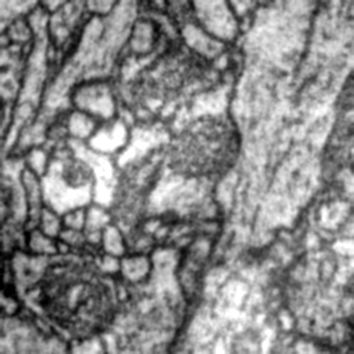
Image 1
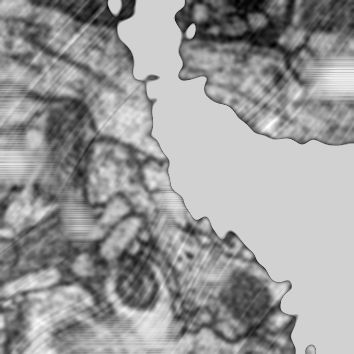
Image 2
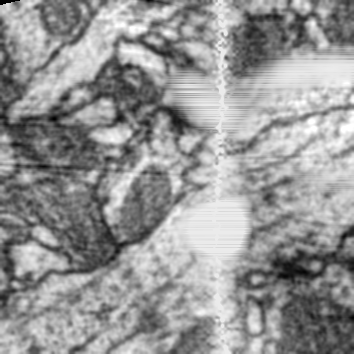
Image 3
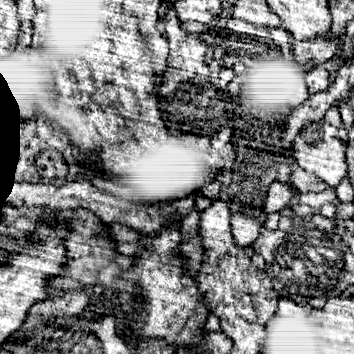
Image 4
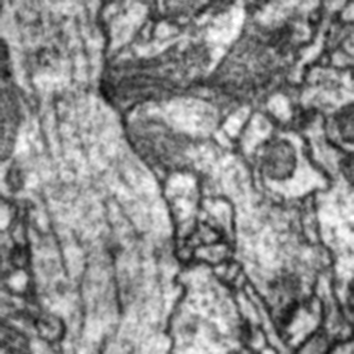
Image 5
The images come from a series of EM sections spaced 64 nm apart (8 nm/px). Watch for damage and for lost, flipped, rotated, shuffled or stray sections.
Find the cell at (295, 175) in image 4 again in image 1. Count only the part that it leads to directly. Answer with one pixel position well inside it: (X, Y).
(75, 221)

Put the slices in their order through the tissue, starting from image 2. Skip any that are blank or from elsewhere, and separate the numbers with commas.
2, 5, 3, 1, 4

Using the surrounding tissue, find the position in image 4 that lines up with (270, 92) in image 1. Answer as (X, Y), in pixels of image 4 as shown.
(128, 51)

